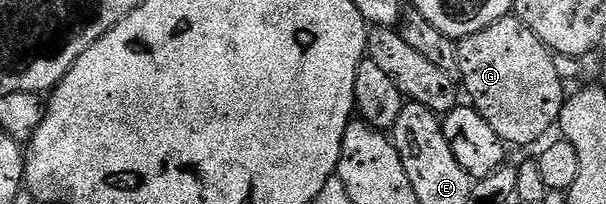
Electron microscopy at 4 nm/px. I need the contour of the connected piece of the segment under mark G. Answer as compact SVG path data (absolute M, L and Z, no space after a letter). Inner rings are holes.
M508 17L497 20L493 25L481 29L472 35L466 35L458 40L459 45L459 74L462 90L469 98L470 106L493 125L493 133L503 139L504 144L515 147L527 147L530 143L538 141L542 135L547 135L559 122L559 114L565 102L563 95L563 79L559 76L559 71L555 68L556 56L547 50L529 29L519 19Z

